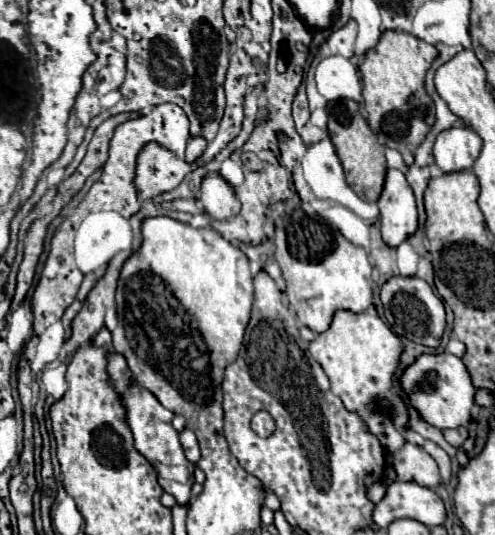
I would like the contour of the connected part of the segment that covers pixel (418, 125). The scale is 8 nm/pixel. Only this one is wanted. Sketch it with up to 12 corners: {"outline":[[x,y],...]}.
{"outline":[[384,31],[358,67],[368,125],[412,165],[438,49]]}

